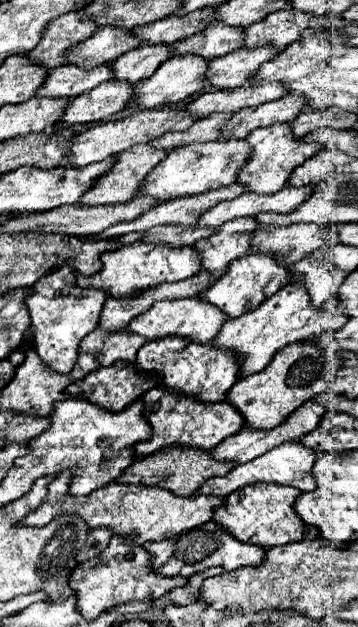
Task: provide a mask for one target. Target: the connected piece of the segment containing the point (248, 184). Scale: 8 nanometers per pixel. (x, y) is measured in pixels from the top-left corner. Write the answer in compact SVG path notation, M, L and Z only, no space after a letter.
M274 124L268 128L256 128L246 136L246 142L250 144L252 152L246 164L238 172L238 180L248 192L256 194L274 194L282 186L286 186L288 176L296 166L300 166L304 160L312 158L320 148L316 144L308 144L304 140L292 140L292 132L288 132L288 124Z

